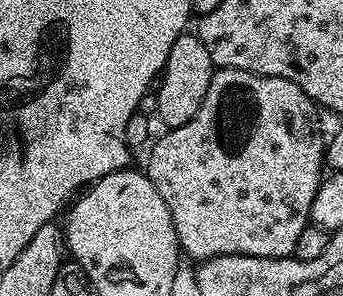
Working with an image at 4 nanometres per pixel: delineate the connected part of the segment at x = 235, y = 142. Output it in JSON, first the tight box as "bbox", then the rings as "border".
{"bbox":[145,68,325,263],"border":[[[216,68],[215,74],[211,76],[211,82],[209,83],[209,91],[205,91],[205,99],[201,103],[201,107],[197,111],[197,115],[193,115],[193,119],[189,119],[189,123],[185,123],[181,127],[176,129],[167,129],[164,132],[164,137],[156,143],[152,144],[151,158],[147,161],[145,166],[145,172],[147,178],[153,183],[153,187],[157,187],[157,191],[161,195],[161,199],[165,199],[165,207],[169,207],[169,215],[173,219],[175,224],[175,230],[177,231],[177,239],[179,240],[179,248],[184,254],[187,253],[191,257],[196,257],[196,262],[202,263],[207,260],[208,257],[219,257],[222,253],[232,253],[233,255],[241,255],[242,257],[289,257],[292,256],[297,247],[297,235],[301,235],[301,231],[305,231],[305,227],[309,224],[311,219],[311,208],[313,207],[313,195],[317,195],[319,185],[323,181],[325,176],[325,133],[319,130],[319,113],[314,101],[312,101],[309,95],[305,95],[305,91],[301,91],[301,87],[297,87],[297,83],[293,83],[289,79],[281,79],[280,77],[262,77],[256,73],[250,73],[249,71],[237,71],[236,69],[221,69]]]}

